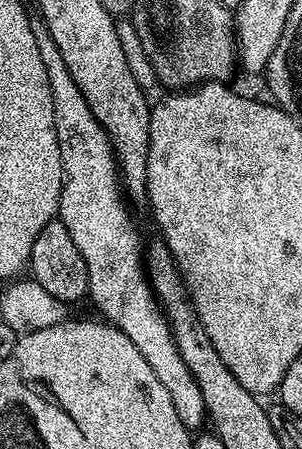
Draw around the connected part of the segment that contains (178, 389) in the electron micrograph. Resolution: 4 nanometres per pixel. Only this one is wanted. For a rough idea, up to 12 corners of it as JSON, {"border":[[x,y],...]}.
{"border":[[41,17],[62,195],[89,301],[191,432],[204,396],[146,276],[114,146]]}

